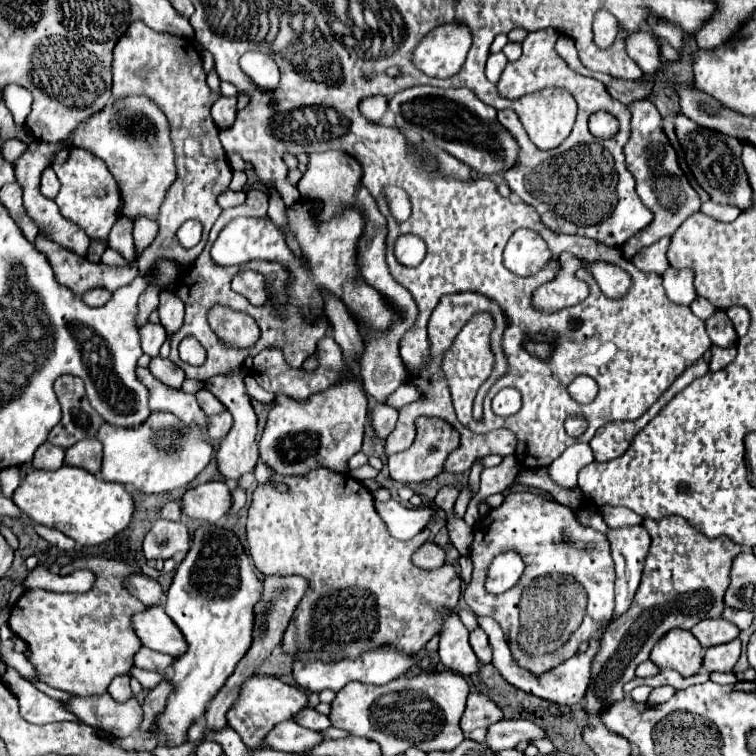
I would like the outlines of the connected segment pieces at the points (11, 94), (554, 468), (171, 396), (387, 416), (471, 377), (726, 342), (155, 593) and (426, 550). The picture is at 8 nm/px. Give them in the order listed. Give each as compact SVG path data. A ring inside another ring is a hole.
M7 85L5 91L3 91L3 101L5 101L7 109L13 111L15 124L24 125L25 117L27 117L29 111L31 111L31 105L29 105L29 103L33 103L33 95L31 95L25 87Z
M573 443L555 463L549 465L549 475L561 487L575 489L579 469L589 465L591 461L593 461L593 451L589 443Z
M143 367L137 369L137 377L151 391L149 393L149 407L151 407L151 411L171 411L185 425L195 421L201 427L205 427L205 413L197 405L195 395L187 395L181 389L167 387L159 379L155 379L149 369L143 369Z
M375 403L371 409L371 425L379 439L387 439L387 435L395 429L397 411L385 403Z
M487 313L475 315L467 323L467 327L463 327L463 331L457 335L453 344L443 356L442 369L444 374L447 375L447 381L449 381L457 419L465 427L469 427L471 431L475 431L475 423L477 423L471 415L471 403L475 399L477 387L489 378L494 366L495 358L493 352L489 349L489 333L491 331L493 331L493 319Z
M719 311L711 319L707 319L707 333L709 333L713 345L717 345L717 347L735 347L735 343L737 343L737 333L733 329L733 323L729 321L729 317L723 311Z
M133 575L125 581L125 587L129 589L131 595L135 595L141 603L145 603L145 607L155 607L161 605L165 599L165 593L161 589L161 585L155 579L143 577L143 575Z
M427 541L413 555L413 563L421 569L437 569L445 563L445 549L433 541Z

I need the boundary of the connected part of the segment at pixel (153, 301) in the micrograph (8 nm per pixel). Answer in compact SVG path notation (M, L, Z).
M147 287L147 291L139 297L139 327L147 323L147 317L159 305L159 287Z

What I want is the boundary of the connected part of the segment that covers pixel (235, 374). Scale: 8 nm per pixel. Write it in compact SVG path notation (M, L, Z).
M235 367L235 371L227 371L223 375L215 375L215 377L205 381L205 389L209 389L225 405L225 409L233 415L233 427L227 433L227 437L221 441L221 447L217 451L217 465L219 465L221 475L227 481L239 481L241 475L245 475L245 473L255 469L257 459L259 459L257 441L255 441L255 435L257 435L257 417L255 417L251 399L247 395L247 389L245 389L245 383L243 383L245 375L247 375L245 367Z

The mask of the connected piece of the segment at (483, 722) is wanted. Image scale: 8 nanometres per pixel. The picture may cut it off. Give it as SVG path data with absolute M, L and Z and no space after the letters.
M469 693L467 697L467 707L461 717L461 729L465 733L471 733L477 727L489 727L491 723L497 723L503 719L503 713L487 695L483 693Z

